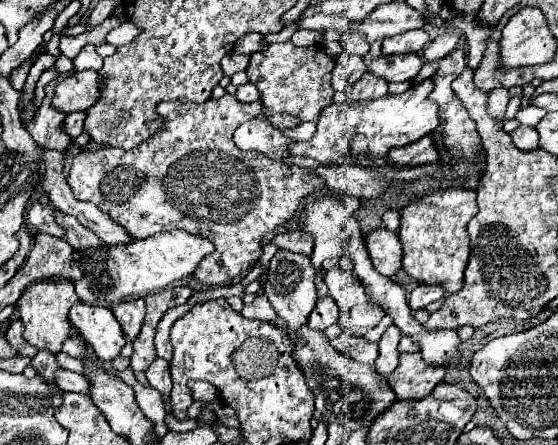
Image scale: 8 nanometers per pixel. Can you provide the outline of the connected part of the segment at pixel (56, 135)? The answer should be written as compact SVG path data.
M75 69L61 73L59 77L55 77L51 83L45 85L45 97L41 103L41 109L37 109L37 119L33 119L33 123L29 125L29 133L35 139L35 143L43 149L57 149L57 151L67 151L69 147L69 135L63 129L63 121L65 121L65 113L57 111L51 101L53 101L53 91L55 85L61 79L67 79L69 73L73 73Z

